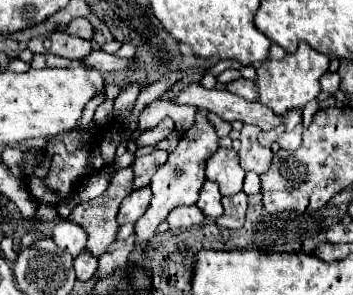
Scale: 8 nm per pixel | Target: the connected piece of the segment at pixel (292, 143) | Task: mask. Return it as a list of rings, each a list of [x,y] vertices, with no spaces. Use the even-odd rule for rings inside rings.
[[[298,124],[294,130],[290,130],[290,132],[282,132],[282,134],[278,136],[278,144],[280,144],[280,148],[286,148],[286,150],[296,150],[296,148],[300,146],[302,130],[304,130],[304,126],[302,126],[302,124]]]

